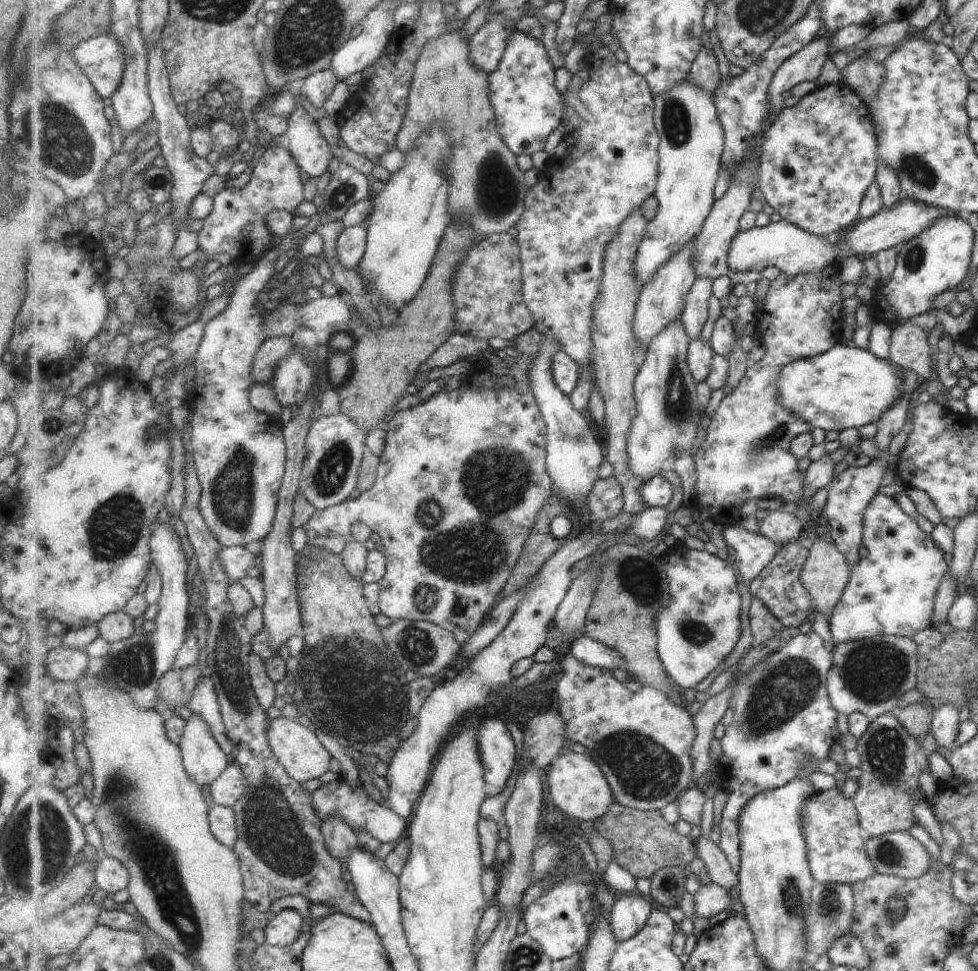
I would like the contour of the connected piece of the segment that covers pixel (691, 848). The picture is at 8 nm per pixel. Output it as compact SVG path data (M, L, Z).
M615 801L609 806L609 813L594 822L594 827L612 845L613 859L629 870L635 879L650 880L657 870L669 866L689 869L697 856L695 841L679 834L677 828L663 818L661 811L641 811Z

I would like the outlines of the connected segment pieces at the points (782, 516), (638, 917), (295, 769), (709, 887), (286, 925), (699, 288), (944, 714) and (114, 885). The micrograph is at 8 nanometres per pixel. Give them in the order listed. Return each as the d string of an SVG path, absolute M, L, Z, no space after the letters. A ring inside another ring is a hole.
M778 505L771 508L768 516L759 523L760 532L781 546L789 542L797 542L803 534L803 521L795 514L781 510Z
M637 891L616 896L610 920L613 934L619 943L630 940L645 928L653 911L648 897L645 898L645 895Z
M279 717L271 721L269 726L269 740L288 774L296 779L297 782L309 782L309 780L318 779L329 770L331 764L331 754L325 750L325 746L319 742L315 736L313 728L299 724L295 719Z
M716 883L703 885L701 890L695 894L695 908L697 916L716 920L724 912L731 911L733 898L729 889Z
M282 910L264 928L268 944L287 947L297 942L303 932L303 918L297 910Z
M711 278L698 279L696 285L693 286L683 310L681 320L683 326L687 330L687 336L691 341L699 339L701 330L709 318L709 298L713 296L713 280Z
M941 704L935 708L930 723L930 733L939 748L951 748L958 732L959 710L953 704Z
M102 855L95 868L95 882L97 888L113 896L115 892L129 888L130 875L119 860Z

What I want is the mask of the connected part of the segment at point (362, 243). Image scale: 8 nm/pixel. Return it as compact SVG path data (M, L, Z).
M365 225L344 228L336 248L341 265L348 270L355 270L360 266L366 254L367 242L368 233Z

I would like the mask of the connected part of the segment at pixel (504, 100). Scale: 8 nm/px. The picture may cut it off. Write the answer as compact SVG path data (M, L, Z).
M517 31L507 42L507 50L503 54L499 70L489 75L489 98L497 116L497 127L501 139L516 156L533 157L537 152L545 150L547 138L562 126L565 103L556 86L556 70L541 40L531 38L525 32Z

